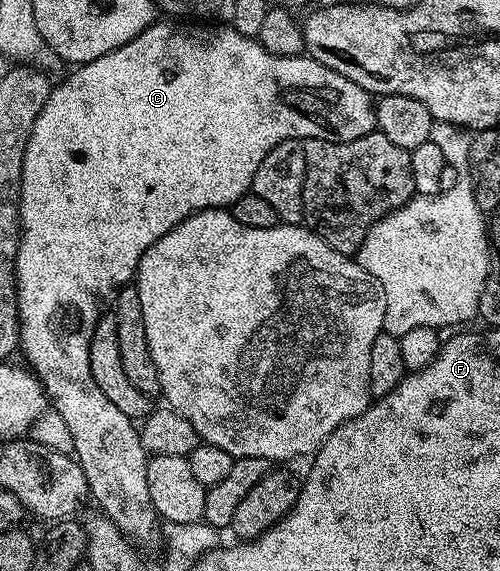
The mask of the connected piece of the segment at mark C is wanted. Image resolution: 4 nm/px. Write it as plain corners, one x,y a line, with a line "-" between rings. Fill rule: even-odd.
164,22
168,23
151,23
145,31
138,33
138,37
134,37
134,41
126,41
126,45
114,49
114,53
106,53
106,57
79,64
69,79
61,78
61,83
57,82
53,86
46,105
42,105
42,113
38,113
38,121
34,121
30,141
26,141
20,182
20,244
16,254
16,308
20,314
19,350
22,355
24,351
25,357
28,358
27,366
44,386
44,394
50,400
51,410
57,411
62,421
66,421
66,426
70,428
67,438
72,442
74,457
82,465
82,473
86,473
89,496
93,500
96,498
102,514
114,521
114,525
118,525
122,534
127,535
140,549
145,549
144,547
150,546
158,539
158,516
150,501
150,485
146,485
146,469
150,455
144,450
137,424
106,398
106,393
102,393
102,389
98,389
98,384
94,382
94,373
90,373
90,337
102,314
100,295
111,296
121,287
129,286
133,282
136,266
142,261
142,253
146,253
146,249
150,249
154,241
170,233
174,225
178,225
196,211
231,208
234,201
249,194
254,173
258,173
262,157
266,157
266,153
274,149
274,145
287,139
329,139
339,143
358,141
358,137
366,137
376,130
373,96
354,85
354,81
342,77
342,73
329,71
326,65
307,54
278,57
267,51
259,39
238,33
231,25

